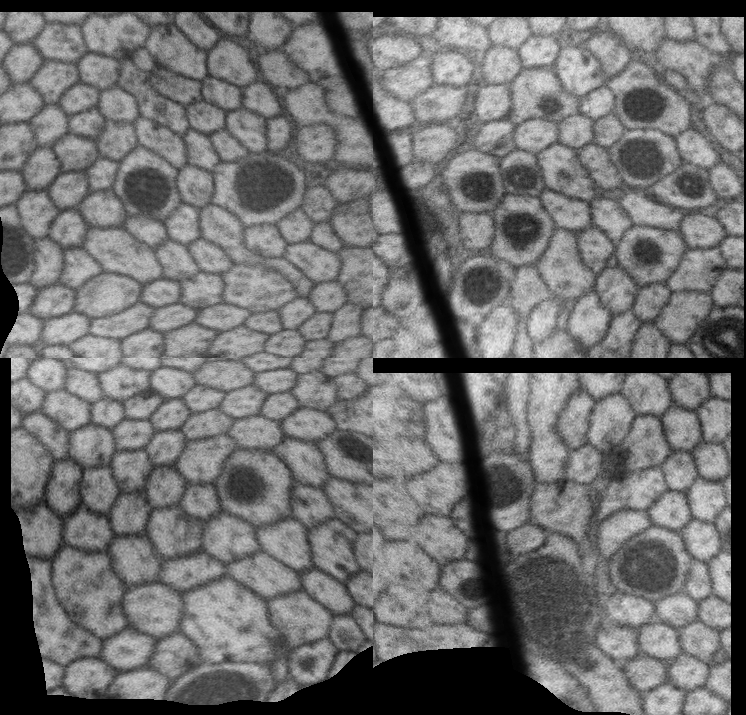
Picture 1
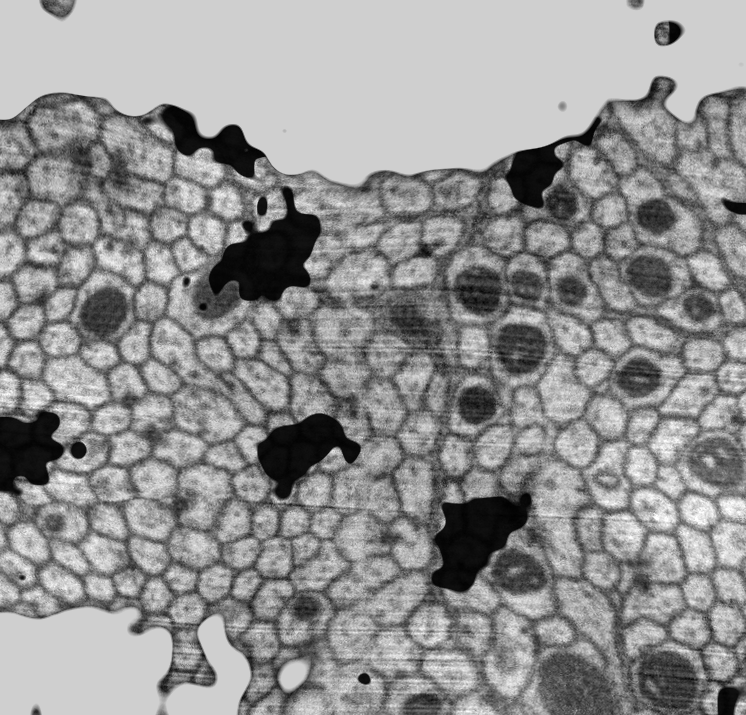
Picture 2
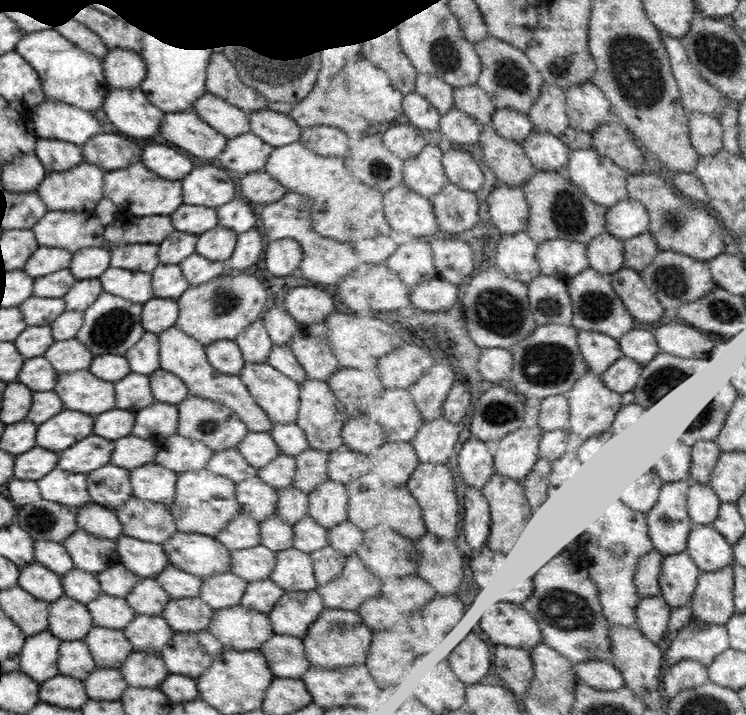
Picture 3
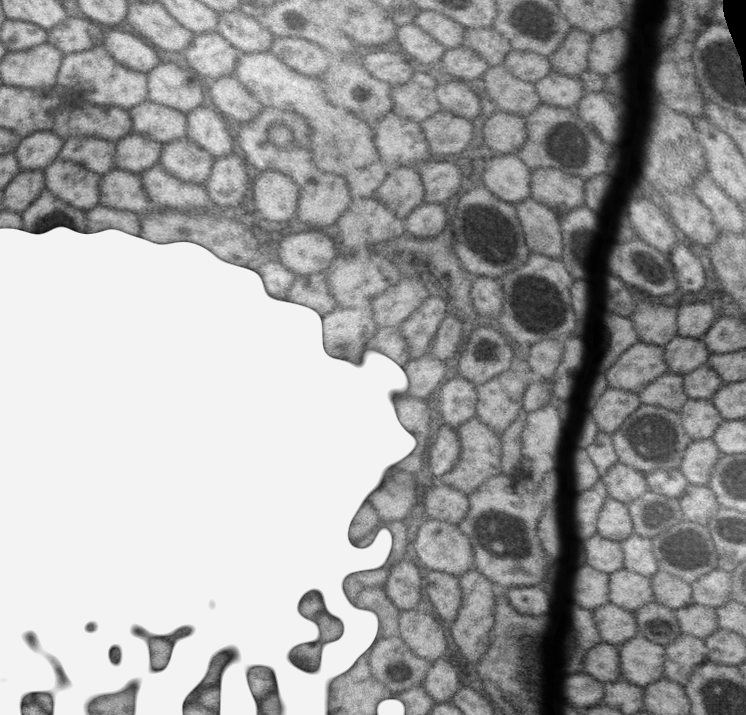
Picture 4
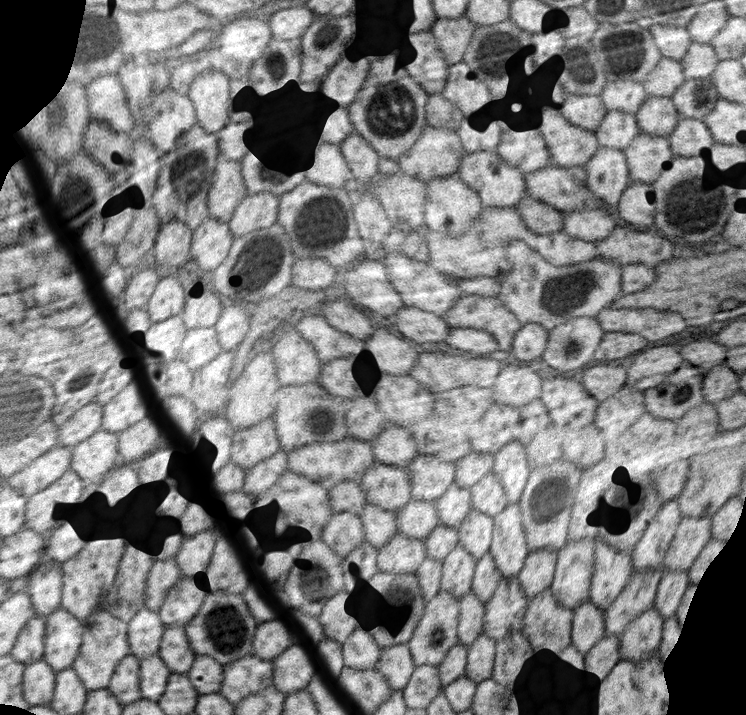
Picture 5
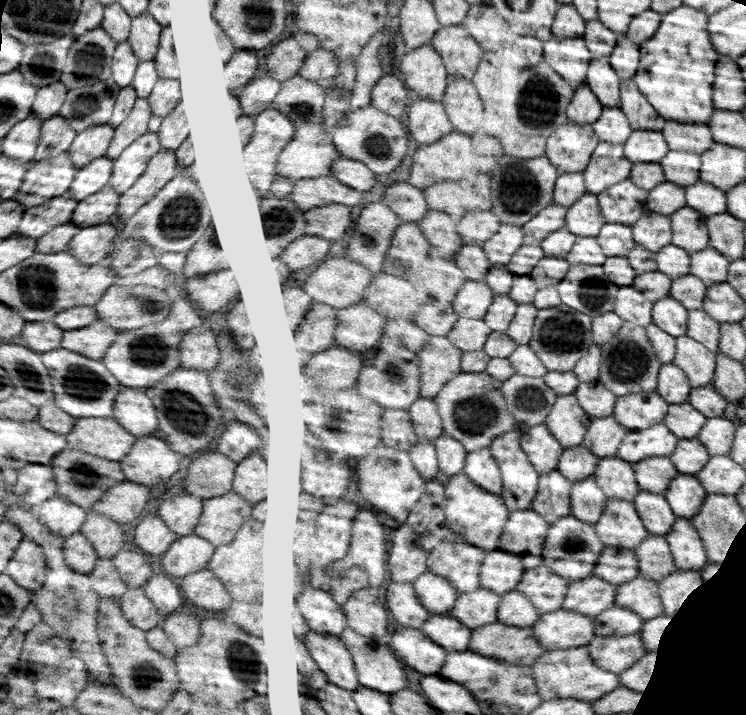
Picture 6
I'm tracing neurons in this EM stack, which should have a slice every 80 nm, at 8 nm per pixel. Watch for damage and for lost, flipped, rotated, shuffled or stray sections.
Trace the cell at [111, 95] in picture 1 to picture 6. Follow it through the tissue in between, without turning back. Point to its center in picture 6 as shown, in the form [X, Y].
[559, 628]

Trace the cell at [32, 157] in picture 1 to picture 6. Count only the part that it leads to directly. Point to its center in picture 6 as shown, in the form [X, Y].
[680, 591]

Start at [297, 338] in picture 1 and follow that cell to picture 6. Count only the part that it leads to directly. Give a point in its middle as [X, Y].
[520, 329]

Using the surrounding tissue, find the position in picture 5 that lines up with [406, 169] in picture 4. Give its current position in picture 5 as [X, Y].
[182, 340]

